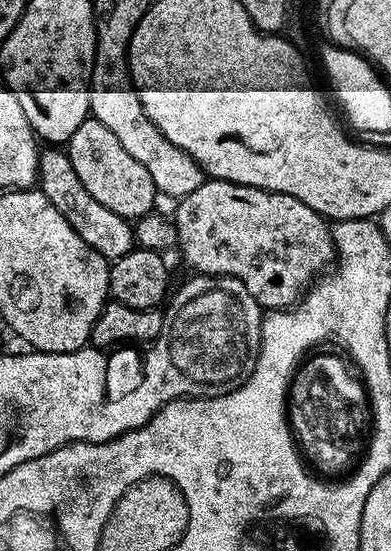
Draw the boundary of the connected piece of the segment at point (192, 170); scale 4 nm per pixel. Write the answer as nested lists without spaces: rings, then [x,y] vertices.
[[[94,57],[90,75],[91,116],[108,127],[119,139],[121,146],[152,175],[152,182],[162,197],[181,199],[188,196],[203,183],[201,167],[194,162],[192,155],[180,151],[180,147],[168,143],[168,139],[160,135],[152,119],[148,119],[146,112],[136,102],[131,89],[128,57]]]

